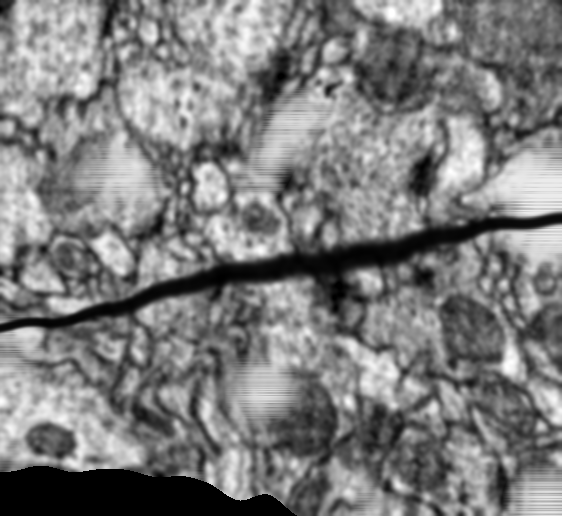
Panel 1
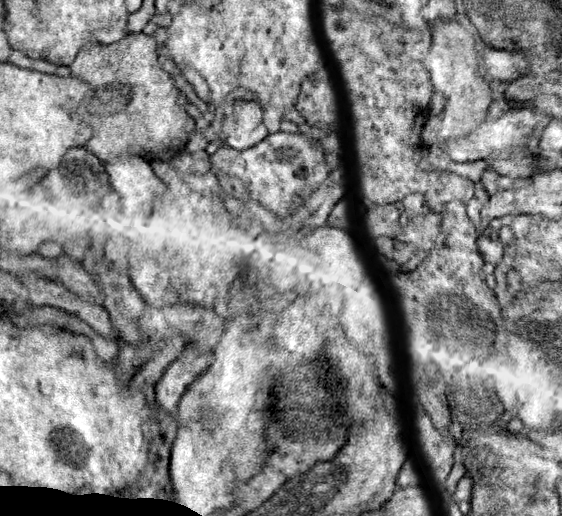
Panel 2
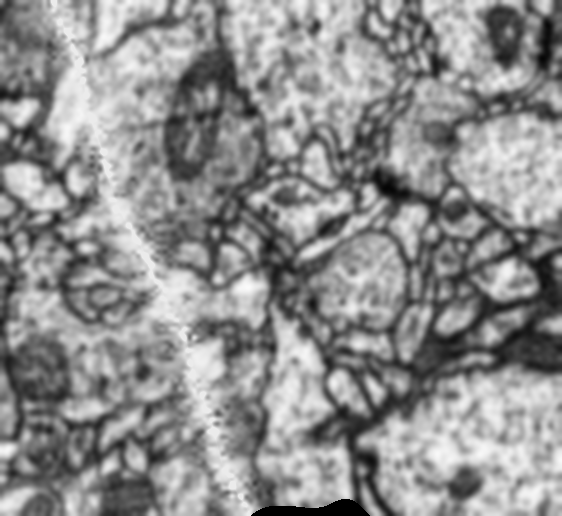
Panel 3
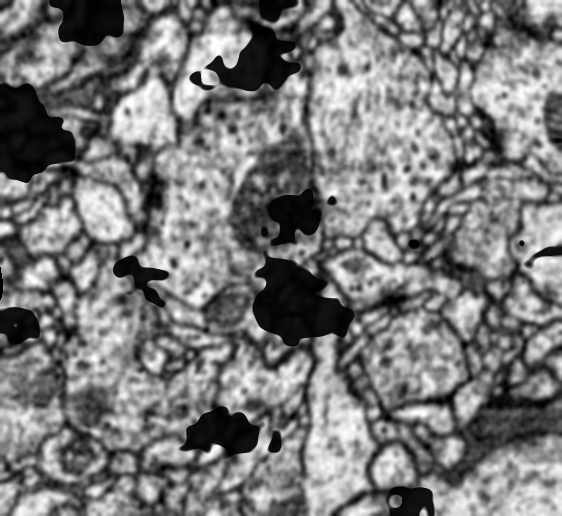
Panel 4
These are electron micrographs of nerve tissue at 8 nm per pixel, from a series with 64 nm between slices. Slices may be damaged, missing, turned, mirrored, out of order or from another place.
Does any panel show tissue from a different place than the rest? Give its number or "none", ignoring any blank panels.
none

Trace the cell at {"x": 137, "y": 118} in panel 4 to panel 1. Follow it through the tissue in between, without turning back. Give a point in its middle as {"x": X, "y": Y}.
{"x": 462, "y": 167}

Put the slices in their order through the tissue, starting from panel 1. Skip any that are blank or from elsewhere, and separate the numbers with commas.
1, 2, 3, 4

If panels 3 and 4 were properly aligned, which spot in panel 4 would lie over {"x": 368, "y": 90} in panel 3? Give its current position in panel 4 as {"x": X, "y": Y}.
{"x": 430, "y": 172}

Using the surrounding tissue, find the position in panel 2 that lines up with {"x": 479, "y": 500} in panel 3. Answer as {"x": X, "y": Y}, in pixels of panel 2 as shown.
{"x": 57, "y": 462}

